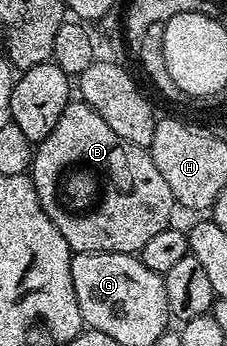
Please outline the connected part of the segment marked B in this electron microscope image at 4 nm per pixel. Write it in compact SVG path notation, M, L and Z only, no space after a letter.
M81 100L67 102L64 112L60 112L60 120L56 120L56 128L52 128L52 132L48 132L44 141L37 143L34 160L30 163L28 173L34 179L36 196L40 196L40 204L44 208L48 220L52 220L52 224L56 224L56 229L60 231L60 236L64 236L64 240L68 240L71 251L79 254L99 254L103 250L117 254L137 255L144 248L144 244L148 244L148 240L152 240L152 236L156 236L156 232L167 229L171 225L170 213L176 210L172 192L168 188L164 176L160 176L149 153L143 147L134 146L128 140L116 136L116 132L112 132L112 128L108 128L108 124L104 124L104 116L100 116L100 112L96 112L87 102Z

